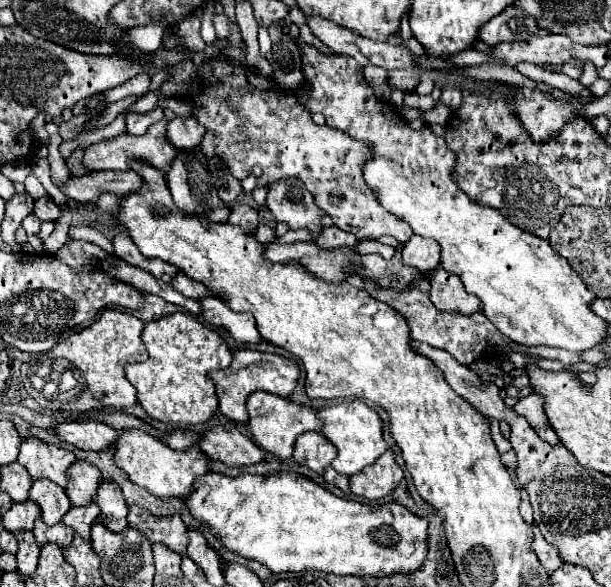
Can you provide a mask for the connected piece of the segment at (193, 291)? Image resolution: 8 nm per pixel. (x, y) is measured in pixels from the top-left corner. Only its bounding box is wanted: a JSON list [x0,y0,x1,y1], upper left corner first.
[172,271,216,299]

